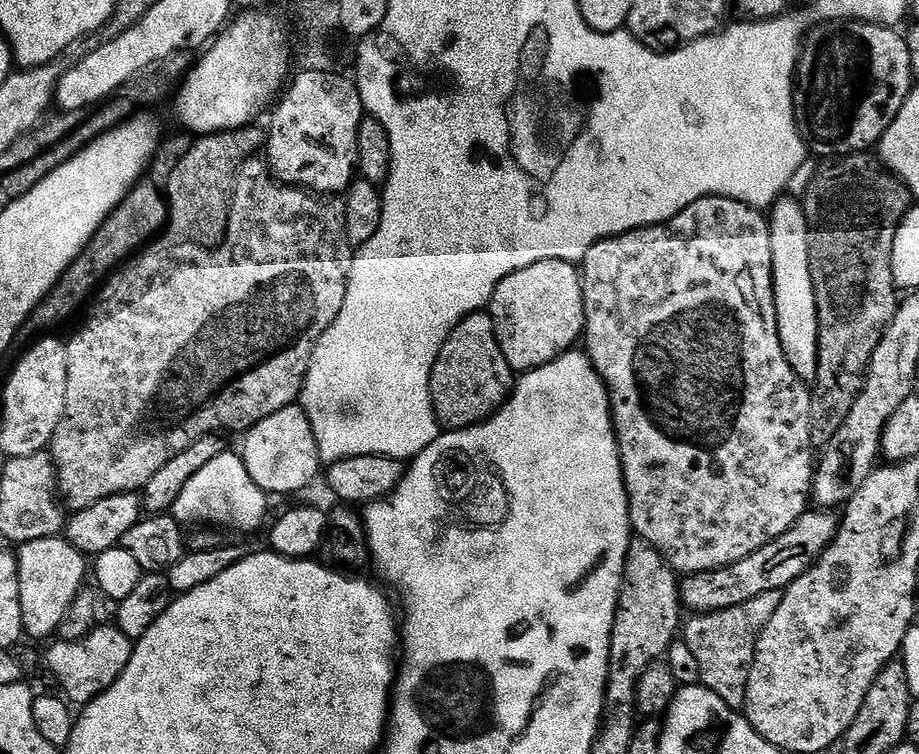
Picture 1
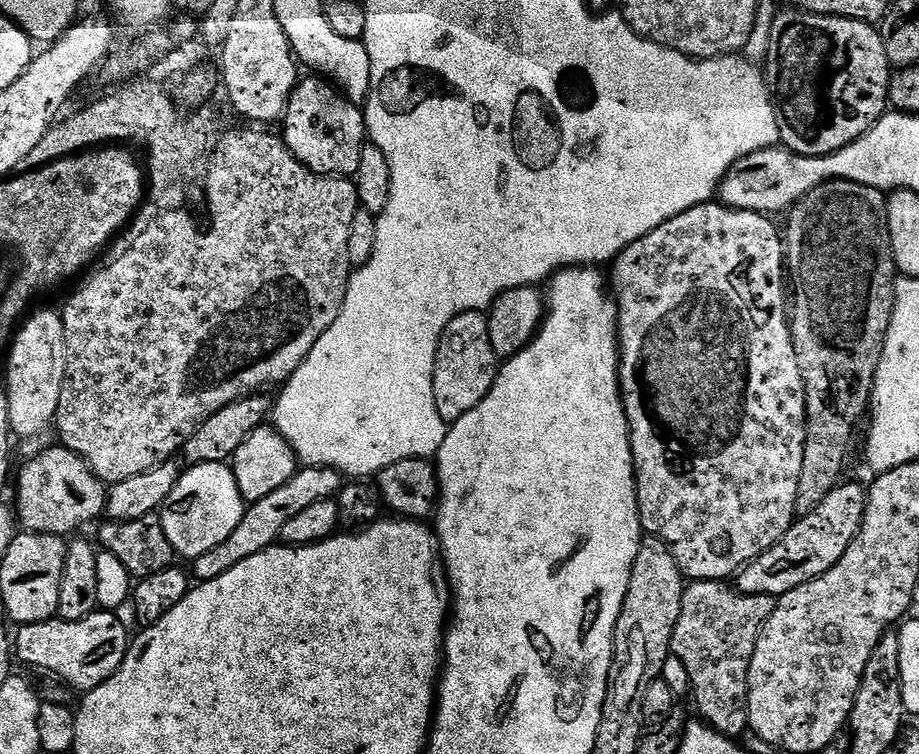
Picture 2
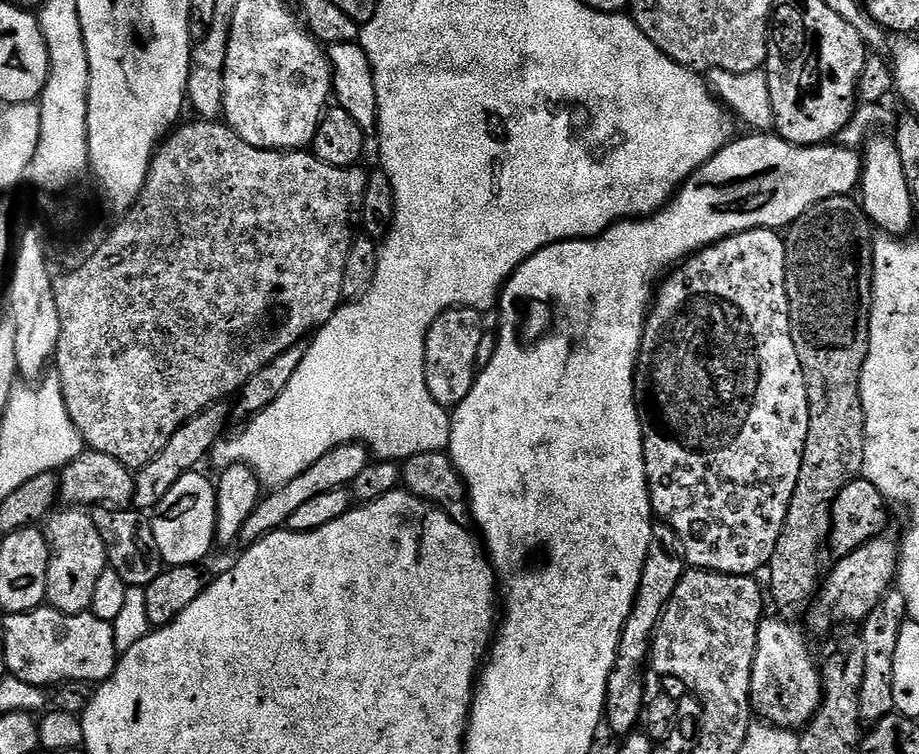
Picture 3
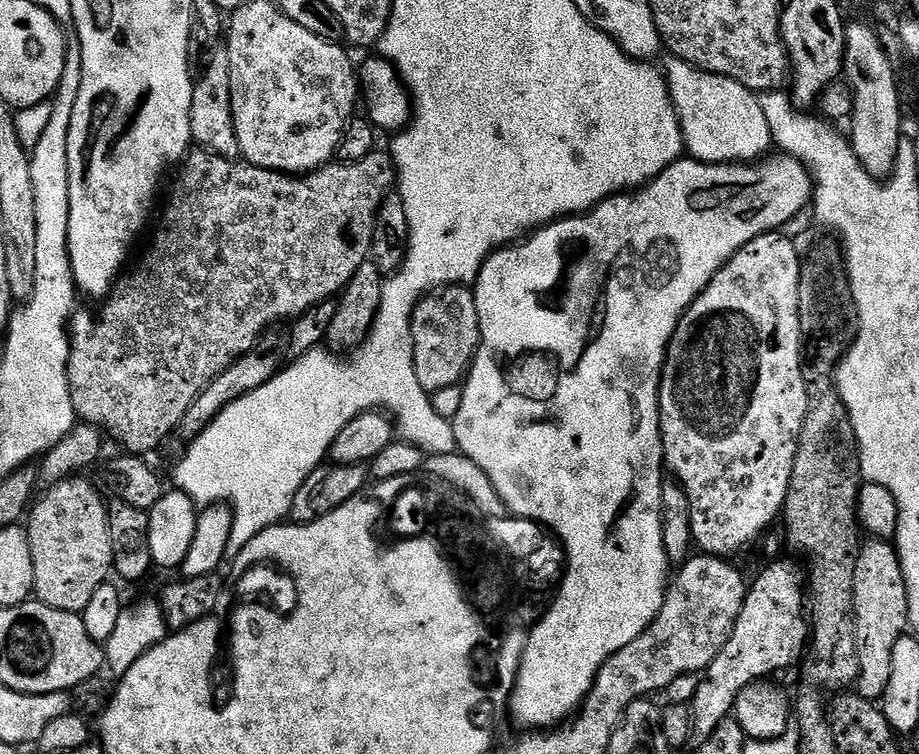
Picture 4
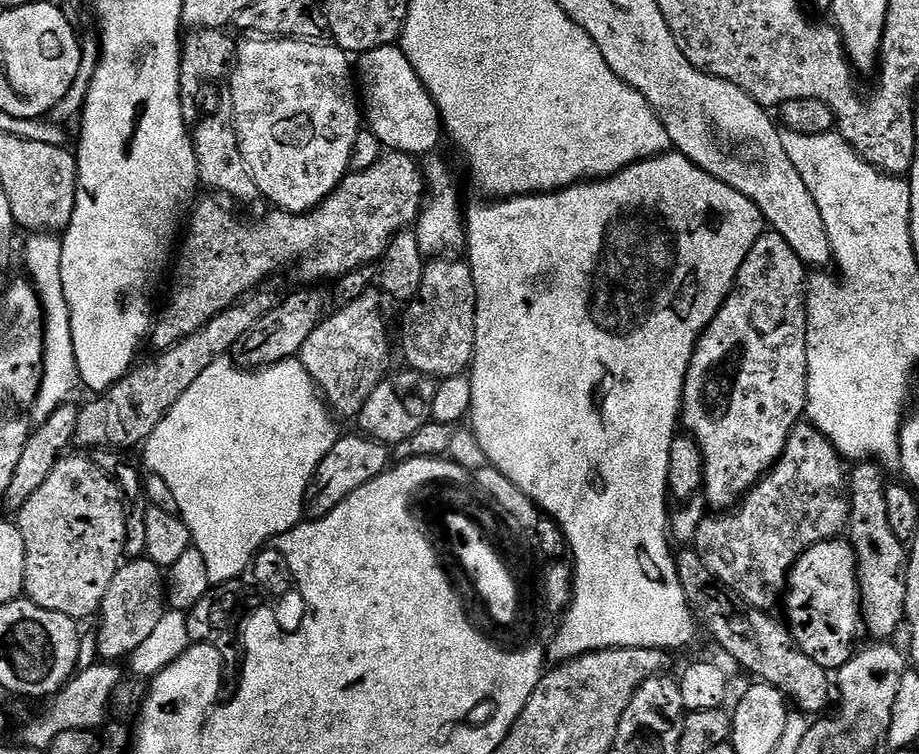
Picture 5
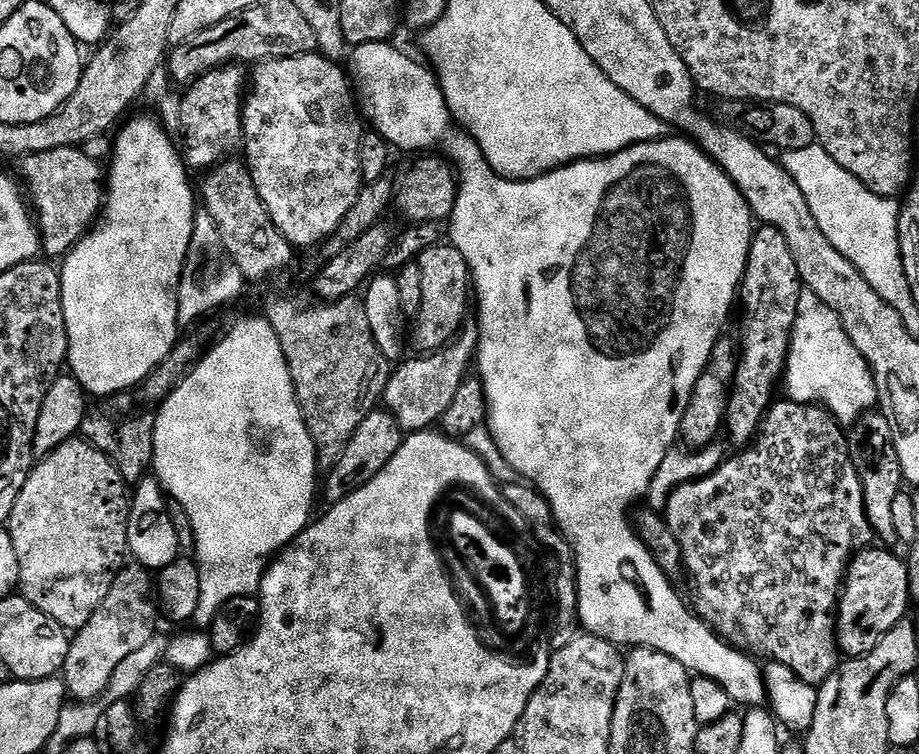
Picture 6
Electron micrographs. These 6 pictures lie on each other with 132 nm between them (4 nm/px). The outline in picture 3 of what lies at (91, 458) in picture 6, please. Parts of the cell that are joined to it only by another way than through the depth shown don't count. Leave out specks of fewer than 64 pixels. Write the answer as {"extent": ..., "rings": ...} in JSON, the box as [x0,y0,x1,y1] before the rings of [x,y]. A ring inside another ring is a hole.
{"extent":[46,506,109,616],"rings":[[[68,506],[63,510],[65,512],[53,511],[46,520],[50,554],[46,570],[47,603],[62,614],[77,616],[91,609],[98,578],[101,578],[109,565],[106,546],[103,545],[102,537],[98,534],[91,515],[76,506]]]}

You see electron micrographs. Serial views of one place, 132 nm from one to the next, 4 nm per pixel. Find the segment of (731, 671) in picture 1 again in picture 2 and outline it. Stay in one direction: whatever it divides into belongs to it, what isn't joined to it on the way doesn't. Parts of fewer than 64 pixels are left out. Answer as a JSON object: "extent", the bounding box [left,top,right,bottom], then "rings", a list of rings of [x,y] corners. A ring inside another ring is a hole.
{"extent":[671,580,777,738],"rings":[[[694,580],[691,581],[684,589],[684,597],[682,598],[682,614],[678,614],[678,626],[674,626],[674,634],[672,635],[671,655],[678,658],[678,662],[682,662],[682,666],[686,666],[686,674],[690,674],[690,682],[692,683],[691,699],[696,699],[696,708],[700,711],[699,719],[707,723],[709,728],[716,732],[720,732],[723,736],[729,738],[740,738],[749,731],[748,726],[748,671],[750,670],[750,662],[754,660],[754,650],[756,643],[760,637],[760,632],[764,628],[764,624],[770,618],[770,614],[774,614],[776,609],[777,597],[775,596],[759,596],[758,594],[742,594],[737,592],[735,587],[729,586],[727,583],[719,580]]]}

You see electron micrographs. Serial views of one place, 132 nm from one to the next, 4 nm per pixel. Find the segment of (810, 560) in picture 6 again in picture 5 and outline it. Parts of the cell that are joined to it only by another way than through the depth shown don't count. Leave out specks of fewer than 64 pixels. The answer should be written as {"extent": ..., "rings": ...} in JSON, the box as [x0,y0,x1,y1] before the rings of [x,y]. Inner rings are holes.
{"extent":[694,422,848,610],"rings":[[[810,422],[796,425],[786,442],[786,450],[780,455],[768,475],[744,493],[731,510],[723,514],[708,514],[698,526],[694,551],[702,558],[705,568],[719,583],[737,592],[753,608],[772,610],[785,595],[788,576],[800,555],[810,546],[823,540],[837,539],[848,527],[848,476],[845,461],[835,446]]]}

